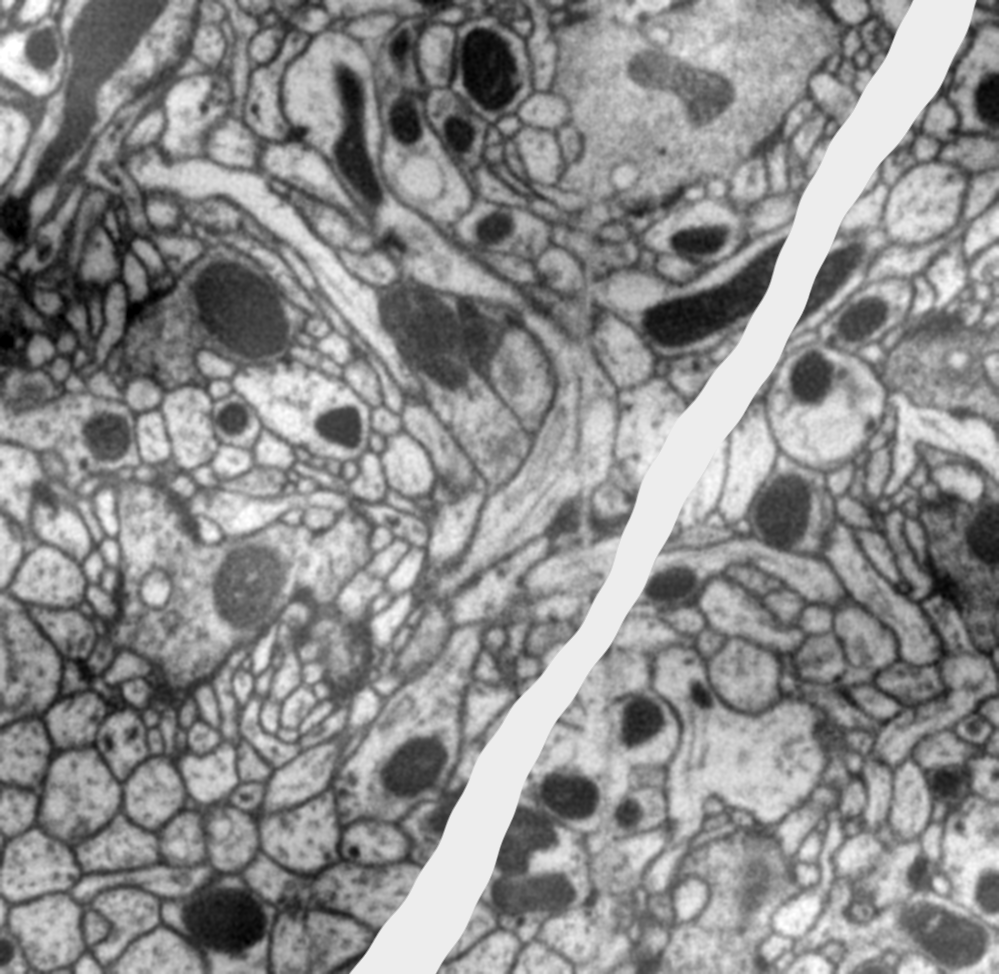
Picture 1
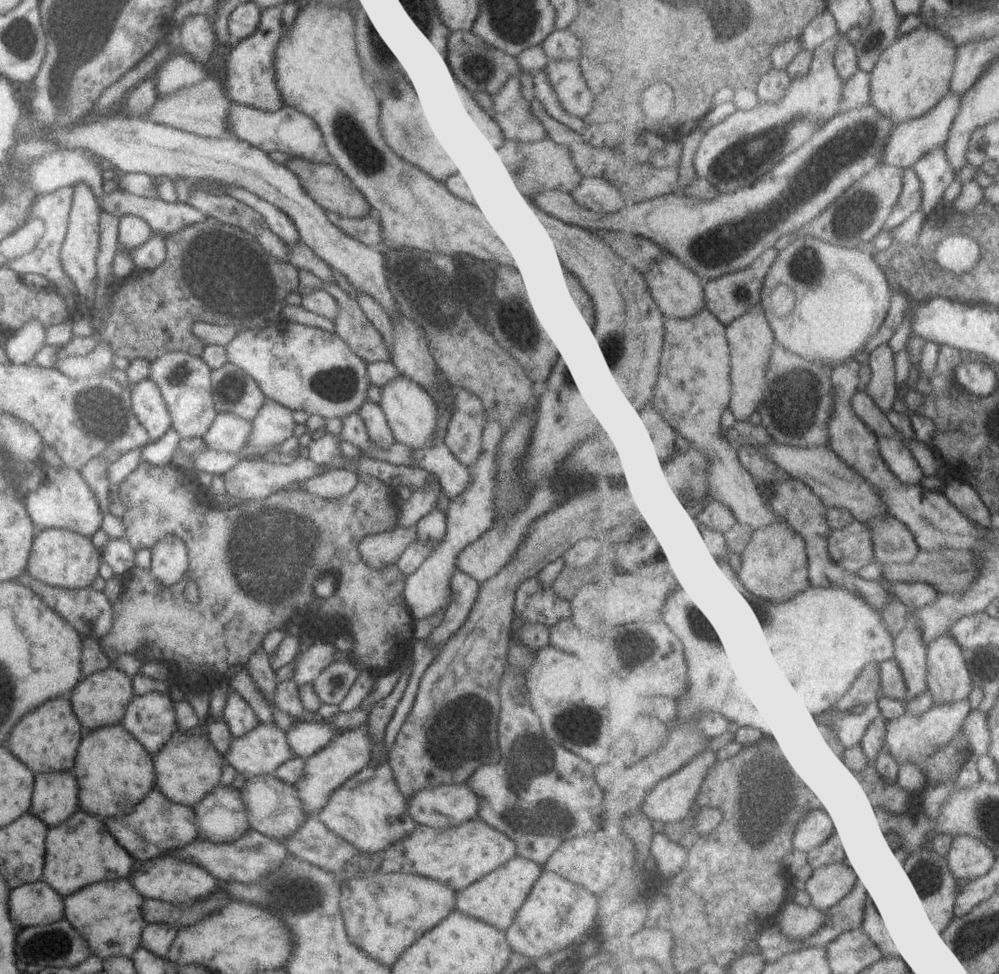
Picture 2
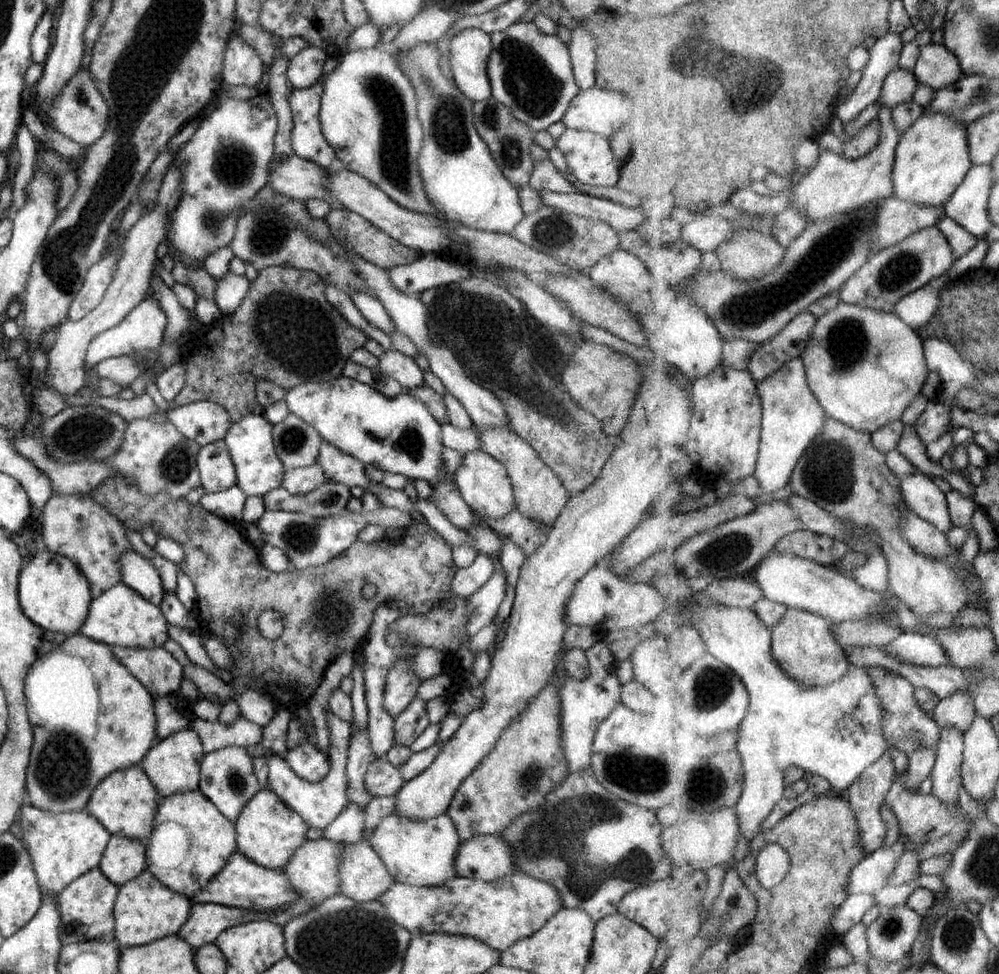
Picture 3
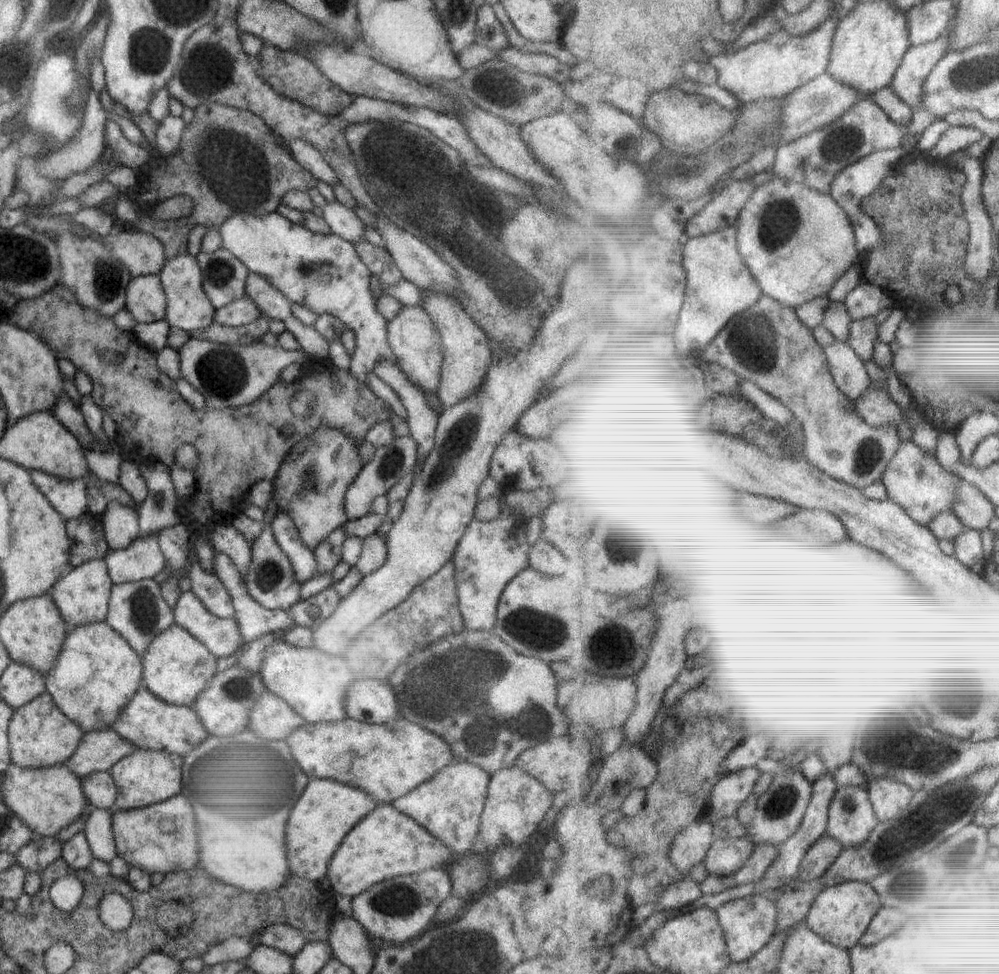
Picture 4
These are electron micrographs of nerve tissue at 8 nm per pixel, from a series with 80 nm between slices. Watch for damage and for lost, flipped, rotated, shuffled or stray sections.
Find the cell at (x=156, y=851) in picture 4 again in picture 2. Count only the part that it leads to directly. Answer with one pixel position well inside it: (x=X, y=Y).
(x=243, y=939)

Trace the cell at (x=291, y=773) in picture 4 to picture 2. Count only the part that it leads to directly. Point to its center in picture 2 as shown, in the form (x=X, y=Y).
(x=327, y=967)

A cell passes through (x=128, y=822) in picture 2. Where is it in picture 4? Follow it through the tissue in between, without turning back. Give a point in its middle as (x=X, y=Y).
(x=146, y=723)

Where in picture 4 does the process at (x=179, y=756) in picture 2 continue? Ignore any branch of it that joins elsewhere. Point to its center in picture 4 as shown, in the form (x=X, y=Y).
(x=175, y=667)

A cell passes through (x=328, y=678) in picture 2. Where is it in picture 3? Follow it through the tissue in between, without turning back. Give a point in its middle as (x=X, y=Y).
(x=411, y=723)

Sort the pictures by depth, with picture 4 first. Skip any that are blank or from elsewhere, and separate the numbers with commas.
4, 3, 1, 2

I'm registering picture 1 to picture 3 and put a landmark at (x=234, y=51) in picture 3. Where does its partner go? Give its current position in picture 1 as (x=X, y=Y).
(x=198, y=21)

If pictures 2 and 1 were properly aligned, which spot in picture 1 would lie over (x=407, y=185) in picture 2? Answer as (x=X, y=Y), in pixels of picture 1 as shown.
(x=415, y=225)

